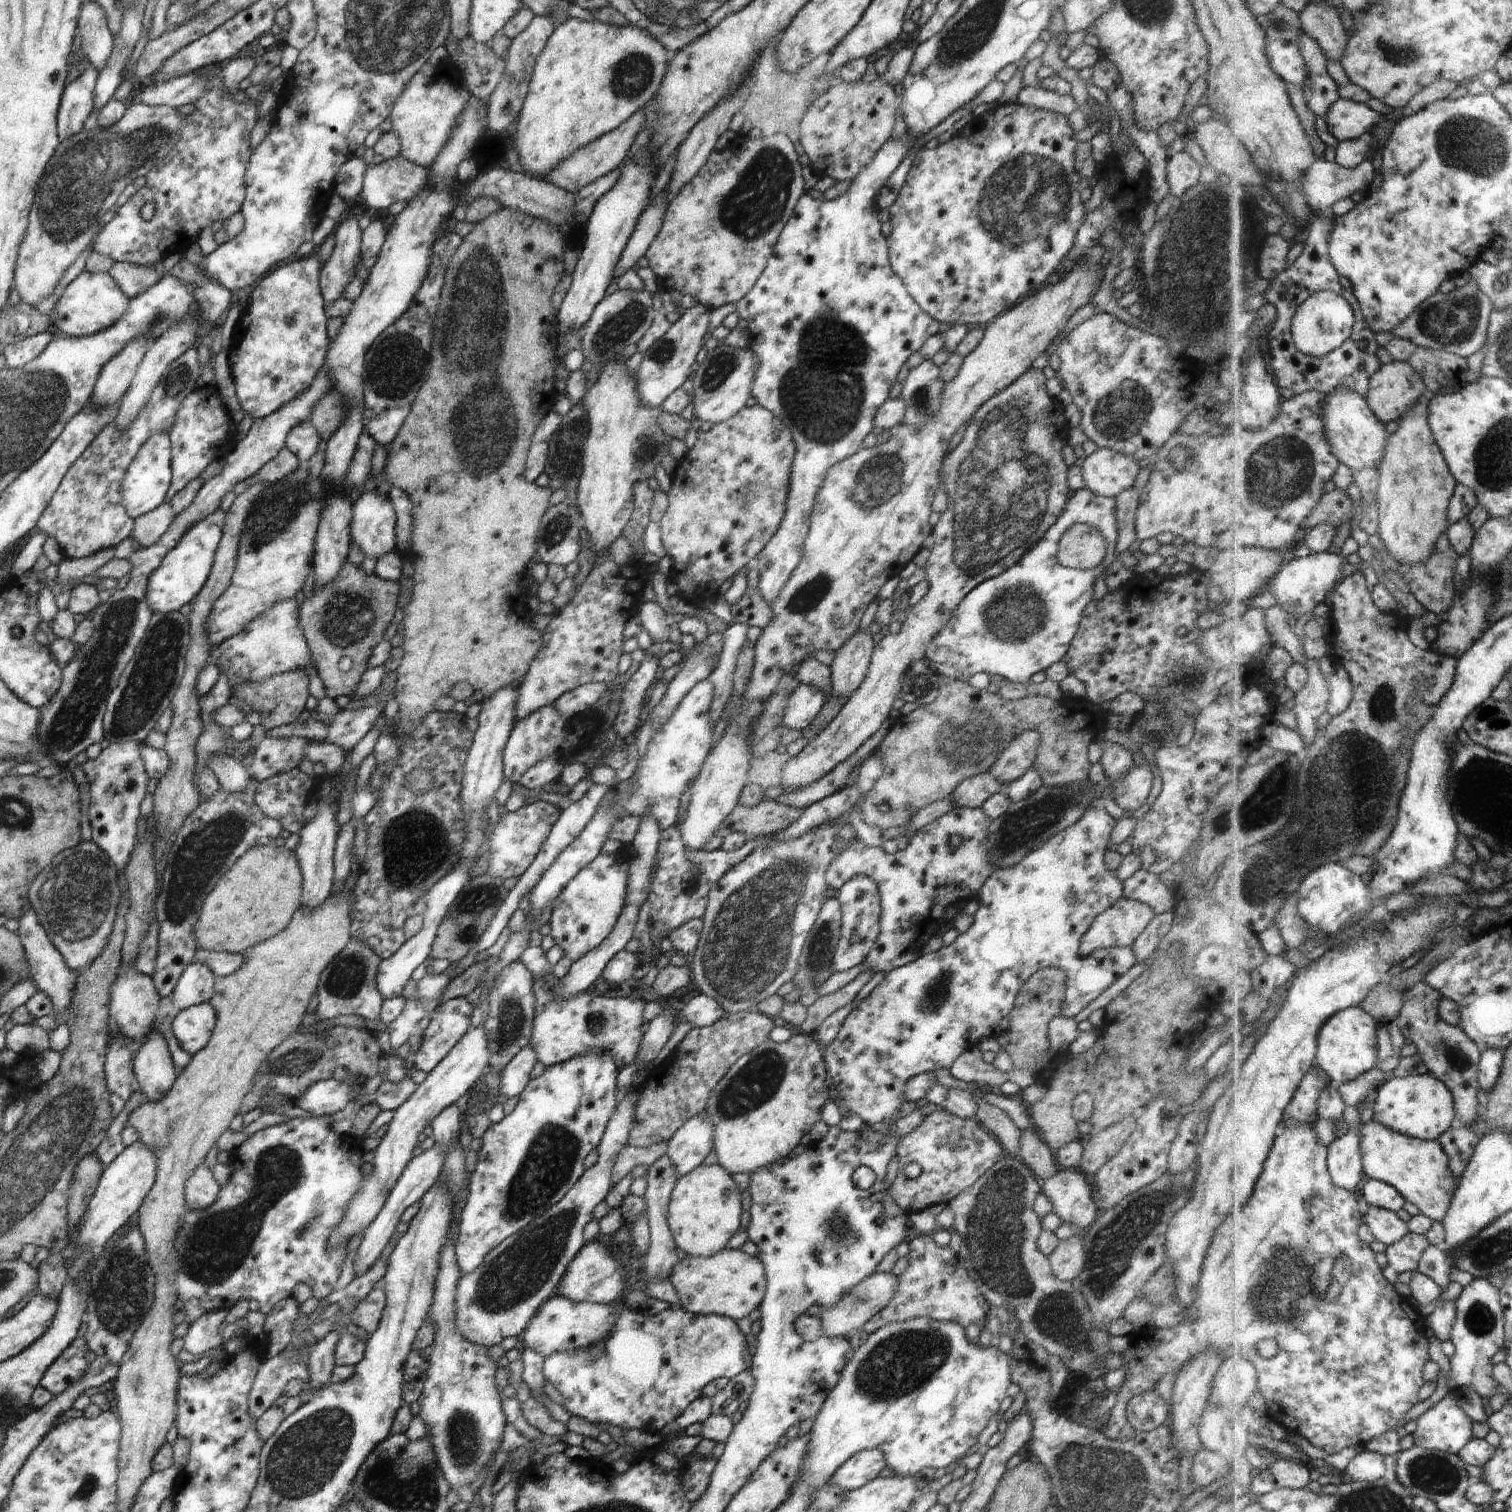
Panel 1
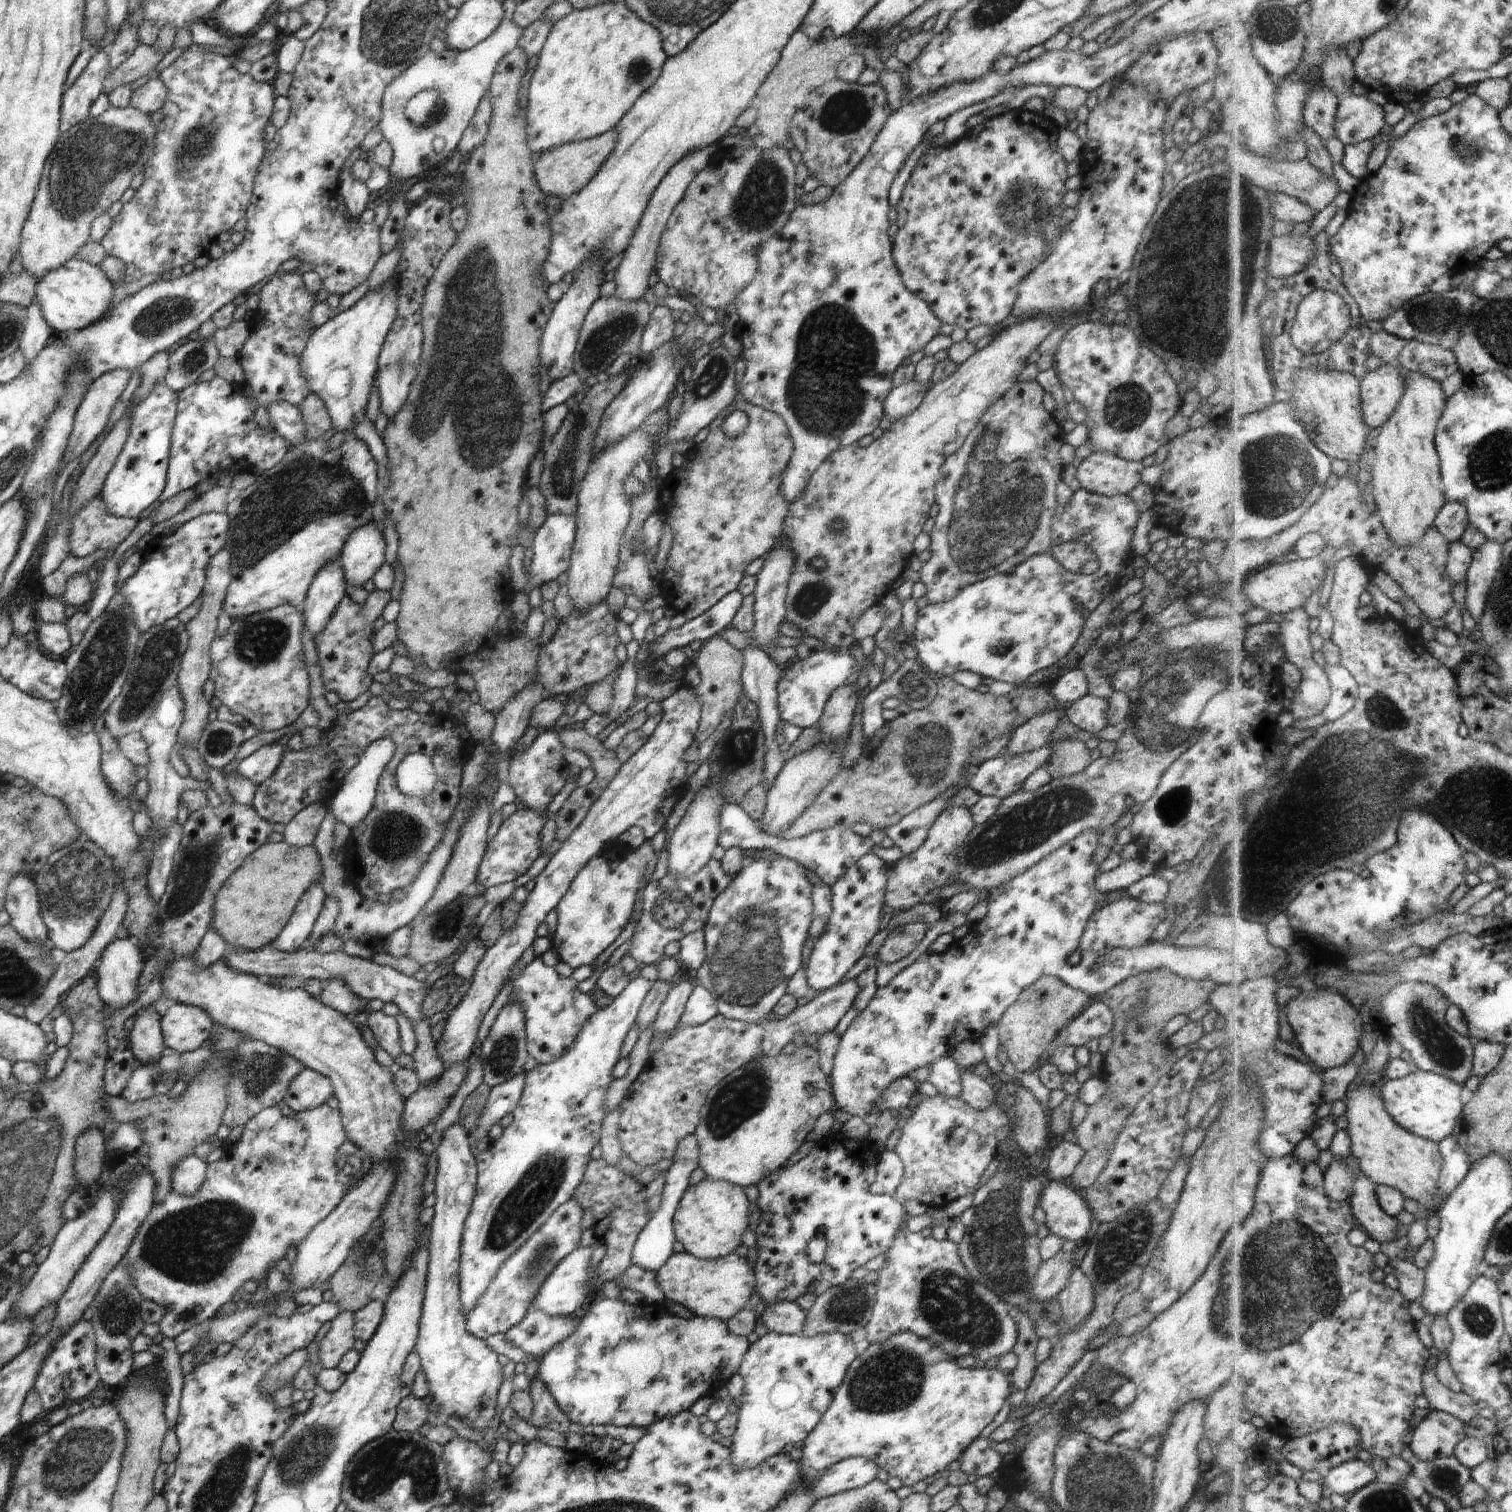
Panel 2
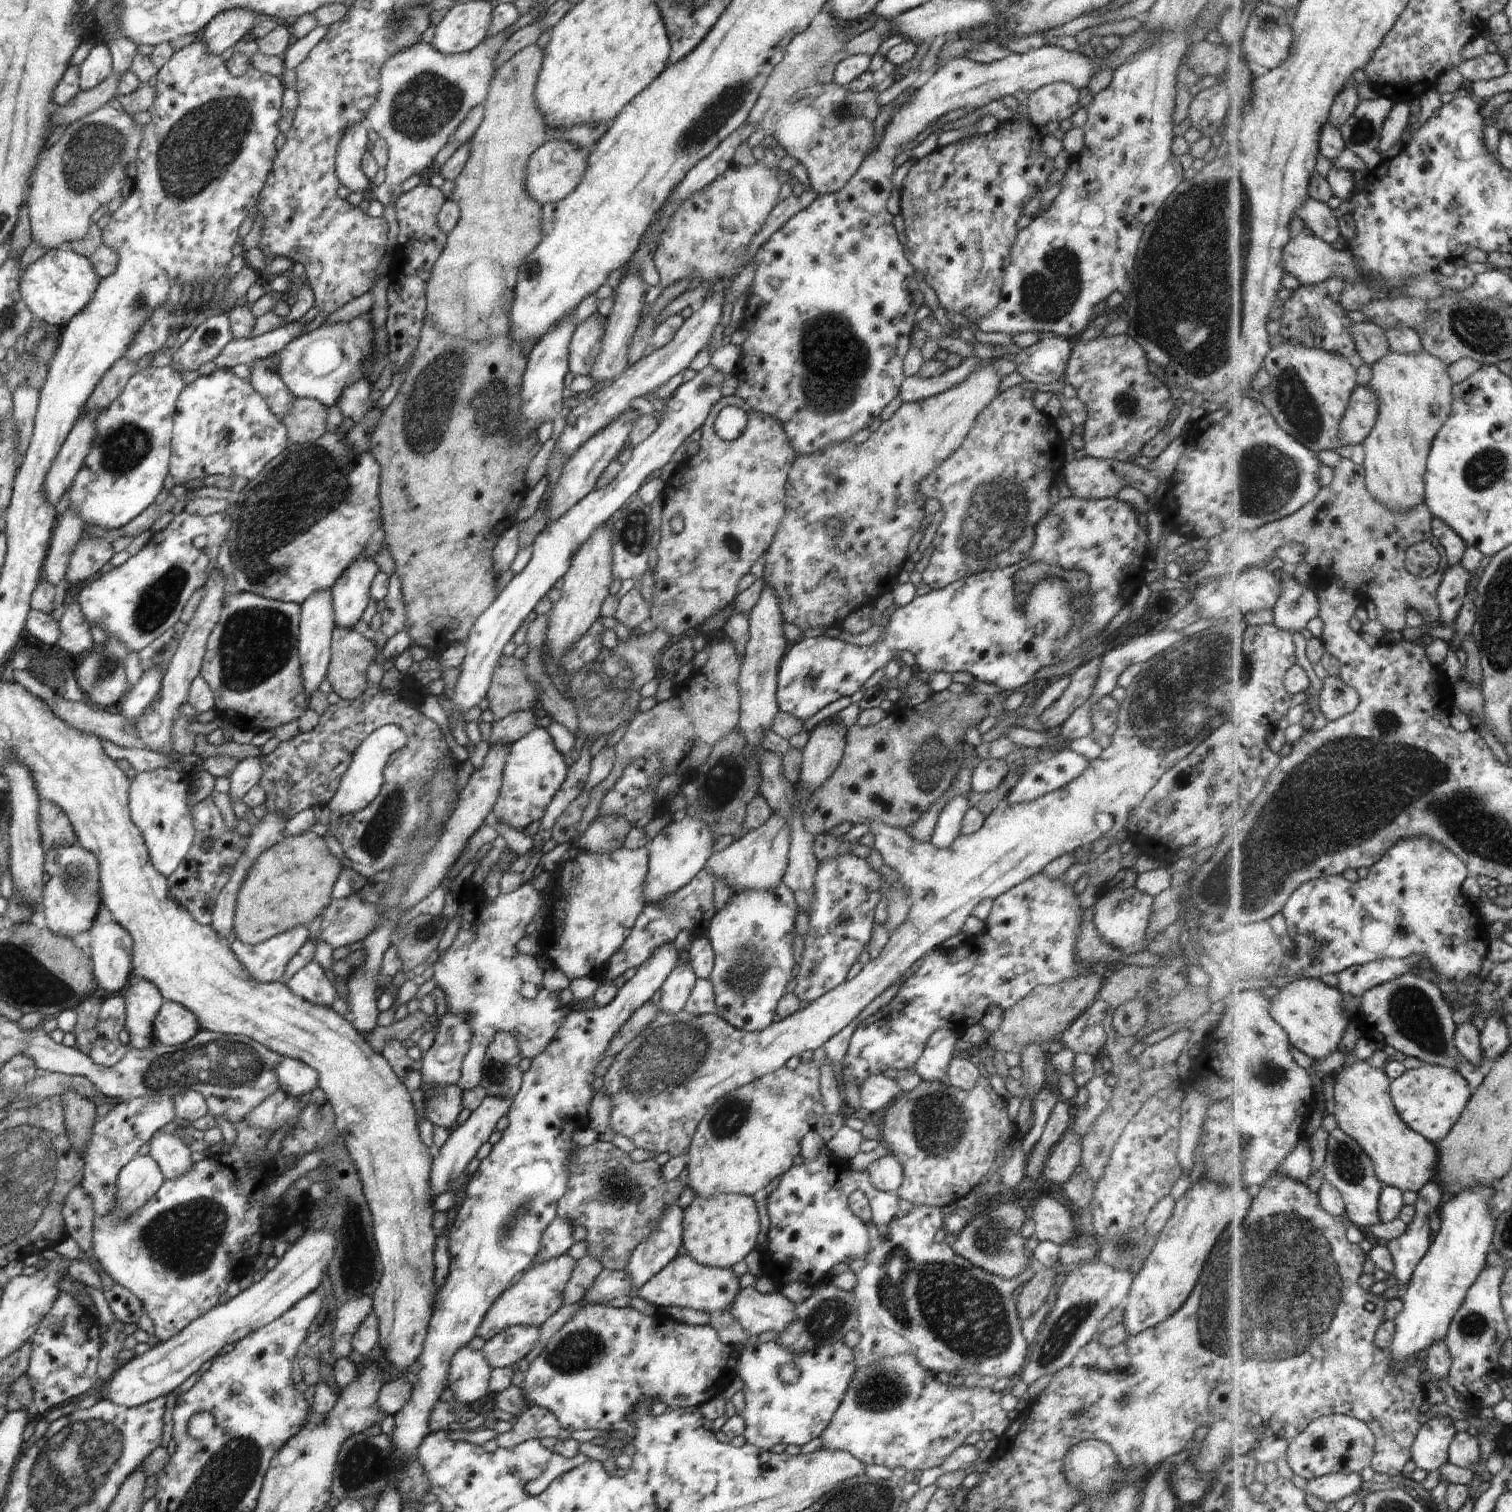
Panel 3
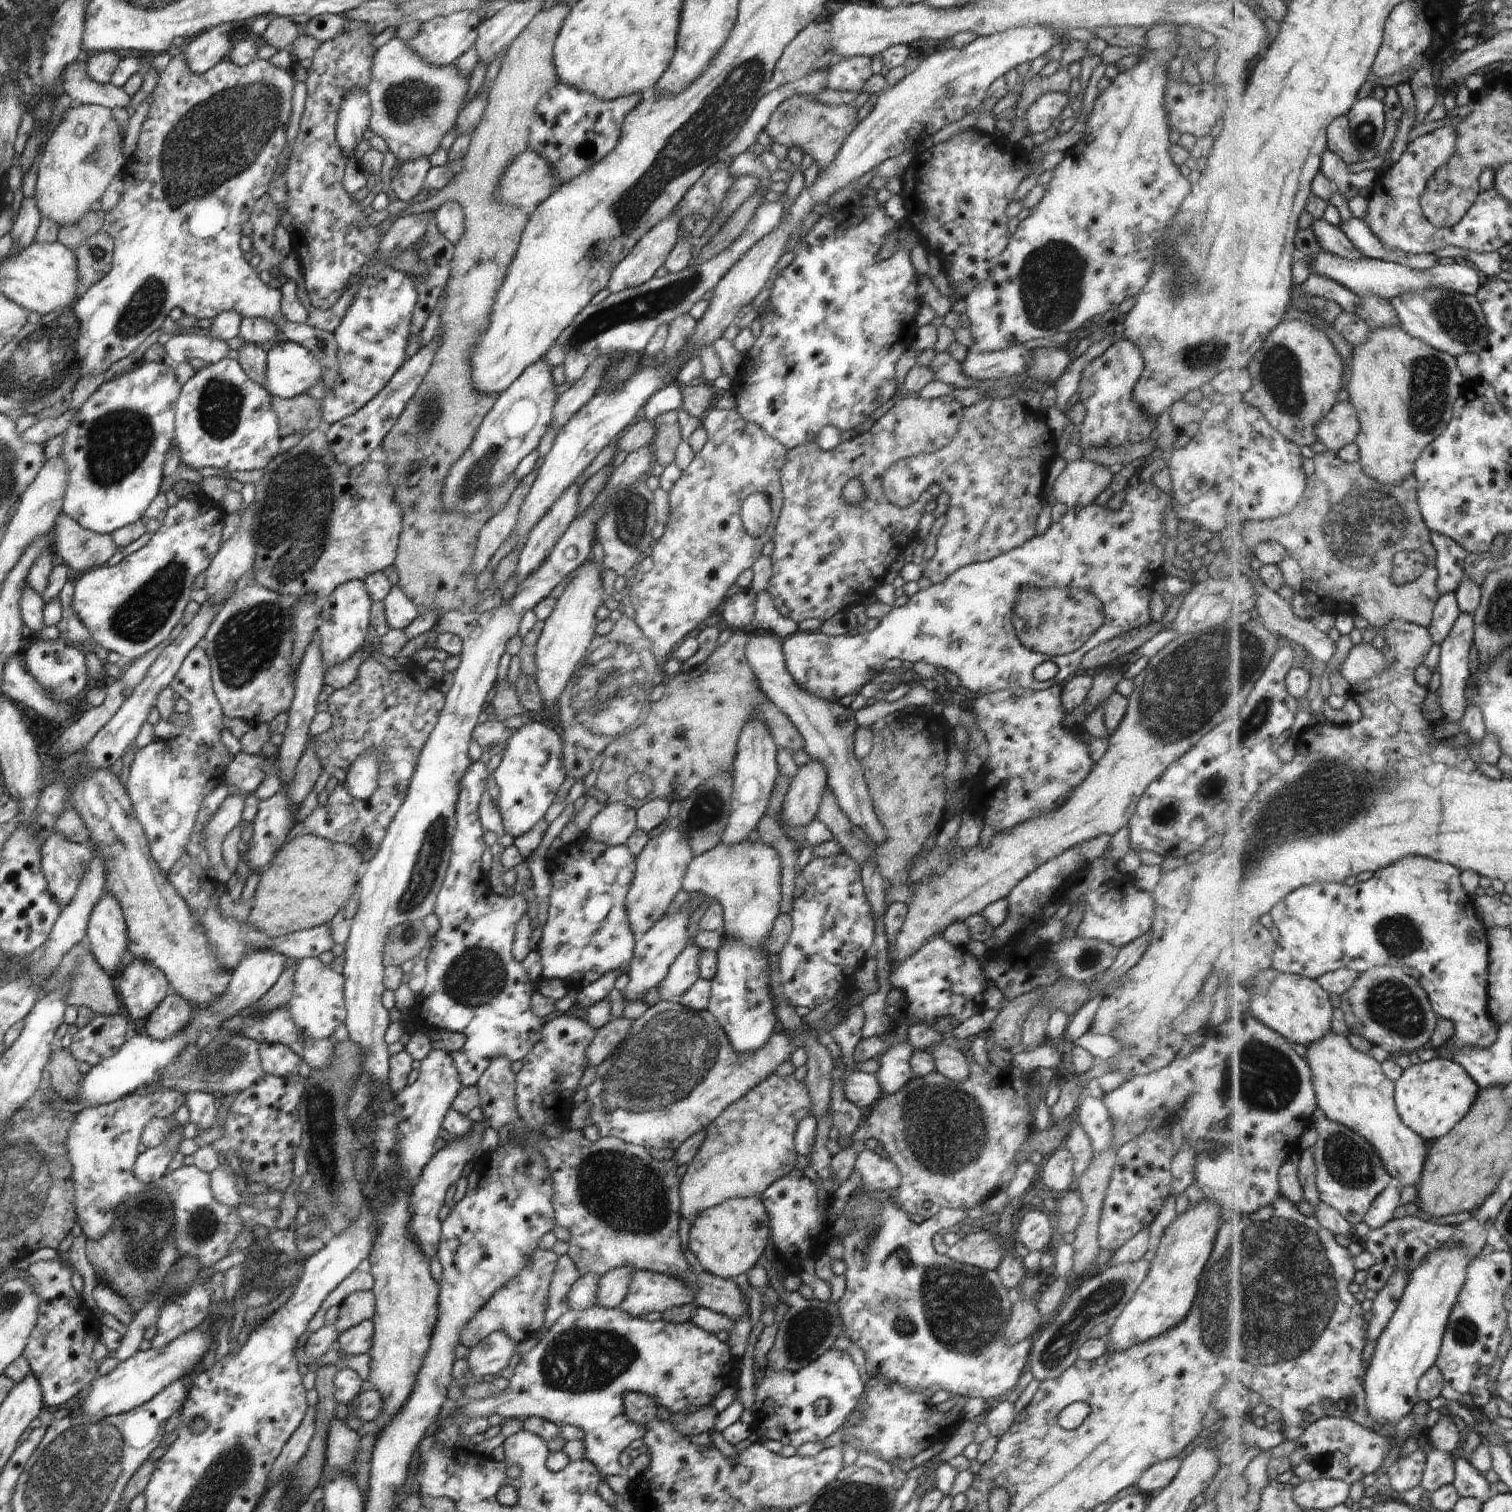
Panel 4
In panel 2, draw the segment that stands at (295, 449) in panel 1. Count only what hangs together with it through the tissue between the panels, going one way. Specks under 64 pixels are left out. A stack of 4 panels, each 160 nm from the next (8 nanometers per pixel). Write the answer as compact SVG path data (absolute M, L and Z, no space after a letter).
M276 401L266 409L273 428L287 440L291 447L306 441L305 424L298 407L288 401Z

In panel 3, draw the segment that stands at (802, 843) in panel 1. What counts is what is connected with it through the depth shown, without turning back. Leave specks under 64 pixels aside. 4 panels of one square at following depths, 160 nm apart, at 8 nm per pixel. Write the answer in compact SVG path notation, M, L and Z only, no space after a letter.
M783 883L776 886L776 890L742 890L733 894L724 910L718 910L710 926L706 928L707 940L716 956L709 979L715 996L715 1014L733 1028L742 1032L760 1032L774 1022L778 1000L786 993L786 984L796 969L792 954L792 938L798 908L792 890Z

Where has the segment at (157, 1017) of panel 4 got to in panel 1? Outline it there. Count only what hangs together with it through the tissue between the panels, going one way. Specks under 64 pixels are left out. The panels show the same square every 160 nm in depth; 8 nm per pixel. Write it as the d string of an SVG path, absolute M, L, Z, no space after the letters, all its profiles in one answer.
M209 1002L179 1011L172 1020L172 1032L179 1047L190 1055L202 1050L210 1040L216 1019L215 1010Z

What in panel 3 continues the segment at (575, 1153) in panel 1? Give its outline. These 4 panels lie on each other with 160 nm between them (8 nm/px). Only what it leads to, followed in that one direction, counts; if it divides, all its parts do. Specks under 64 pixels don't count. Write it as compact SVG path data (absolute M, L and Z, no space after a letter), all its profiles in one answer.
M674 941L658 946L654 954L636 968L635 975L617 990L614 999L604 1008L571 1011L556 1030L546 1050L532 1058L530 1070L523 1073L520 1091L511 1100L512 1105L507 1115L510 1120L508 1128L492 1148L491 1154L481 1160L478 1170L472 1174L465 1187L462 1203L458 1205L458 1214L454 1222L446 1226L450 1256L448 1278L435 1297L424 1349L418 1358L420 1370L415 1375L418 1378L417 1384L412 1385L412 1396L408 1398L406 1405L393 1415L394 1430L392 1435L388 1436L394 1444L394 1456L398 1452L402 1462L406 1462L412 1454L418 1452L420 1444L431 1432L428 1428L428 1416L434 1410L434 1404L440 1402L442 1391L448 1386L449 1362L452 1356L476 1337L478 1326L482 1324L484 1316L500 1294L531 1266L540 1250L544 1230L557 1218L558 1202L563 1199L564 1192L568 1189L568 1162L571 1162L572 1152L577 1146L572 1142L572 1134L578 1131L576 1124L586 1124L586 1120L589 1120L586 1114L589 1114L588 1110L595 1096L592 1090L594 1071L599 1062L607 1057L608 1044L634 1012L660 990L676 968L678 959L679 950L676 949Z

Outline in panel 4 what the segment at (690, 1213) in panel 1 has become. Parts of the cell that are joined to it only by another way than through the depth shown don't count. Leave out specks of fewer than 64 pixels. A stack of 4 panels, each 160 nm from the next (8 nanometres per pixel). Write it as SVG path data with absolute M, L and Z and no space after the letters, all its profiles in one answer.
M733 1197L704 1210L696 1218L688 1234L688 1246L704 1271L715 1277L733 1280L743 1273L747 1274L752 1266L758 1264L757 1261L767 1248L768 1236L769 1217L760 1197Z

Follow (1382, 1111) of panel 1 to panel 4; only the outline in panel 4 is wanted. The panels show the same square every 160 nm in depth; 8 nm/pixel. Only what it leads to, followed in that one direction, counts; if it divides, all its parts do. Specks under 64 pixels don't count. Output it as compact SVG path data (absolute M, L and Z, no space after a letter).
M1439 1057L1405 1070L1397 1082L1396 1100L1403 1121L1431 1144L1464 1120L1478 1102L1481 1089L1460 1062Z

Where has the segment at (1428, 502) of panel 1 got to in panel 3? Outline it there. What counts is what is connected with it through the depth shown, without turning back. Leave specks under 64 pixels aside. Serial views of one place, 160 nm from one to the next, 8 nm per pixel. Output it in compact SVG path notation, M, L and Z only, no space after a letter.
M1391 350L1386 358L1372 365L1372 379L1370 388L1380 398L1380 417L1376 429L1366 438L1365 473L1368 474L1368 489L1382 502L1386 502L1392 510L1410 512L1416 506L1426 503L1428 460L1432 455L1432 448L1439 438L1440 432L1450 421L1457 407L1455 396L1456 384L1452 379L1452 363L1447 359L1435 356L1424 350L1420 354L1404 354Z

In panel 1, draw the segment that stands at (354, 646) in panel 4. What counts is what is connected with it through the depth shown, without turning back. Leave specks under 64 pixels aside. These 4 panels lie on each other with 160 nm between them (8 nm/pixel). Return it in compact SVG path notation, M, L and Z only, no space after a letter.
M378 488L362 493L353 502L351 540L365 557L379 559L396 546L397 516L390 499Z

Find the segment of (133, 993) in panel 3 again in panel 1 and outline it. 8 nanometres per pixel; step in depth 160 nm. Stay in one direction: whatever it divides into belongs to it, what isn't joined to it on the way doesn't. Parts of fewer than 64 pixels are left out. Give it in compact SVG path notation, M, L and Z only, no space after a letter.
M154 1026L152 1028L153 1030L147 1036L147 1041L140 1046L135 1046L135 1054L131 1067L139 1084L138 1090L145 1094L148 1102L157 1103L172 1088L177 1076L170 1053L168 1052L166 1040L158 1028L154 1028Z

